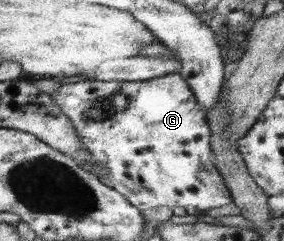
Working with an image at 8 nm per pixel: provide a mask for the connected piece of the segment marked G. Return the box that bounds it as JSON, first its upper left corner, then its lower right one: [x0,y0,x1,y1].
[50,71,232,216]

